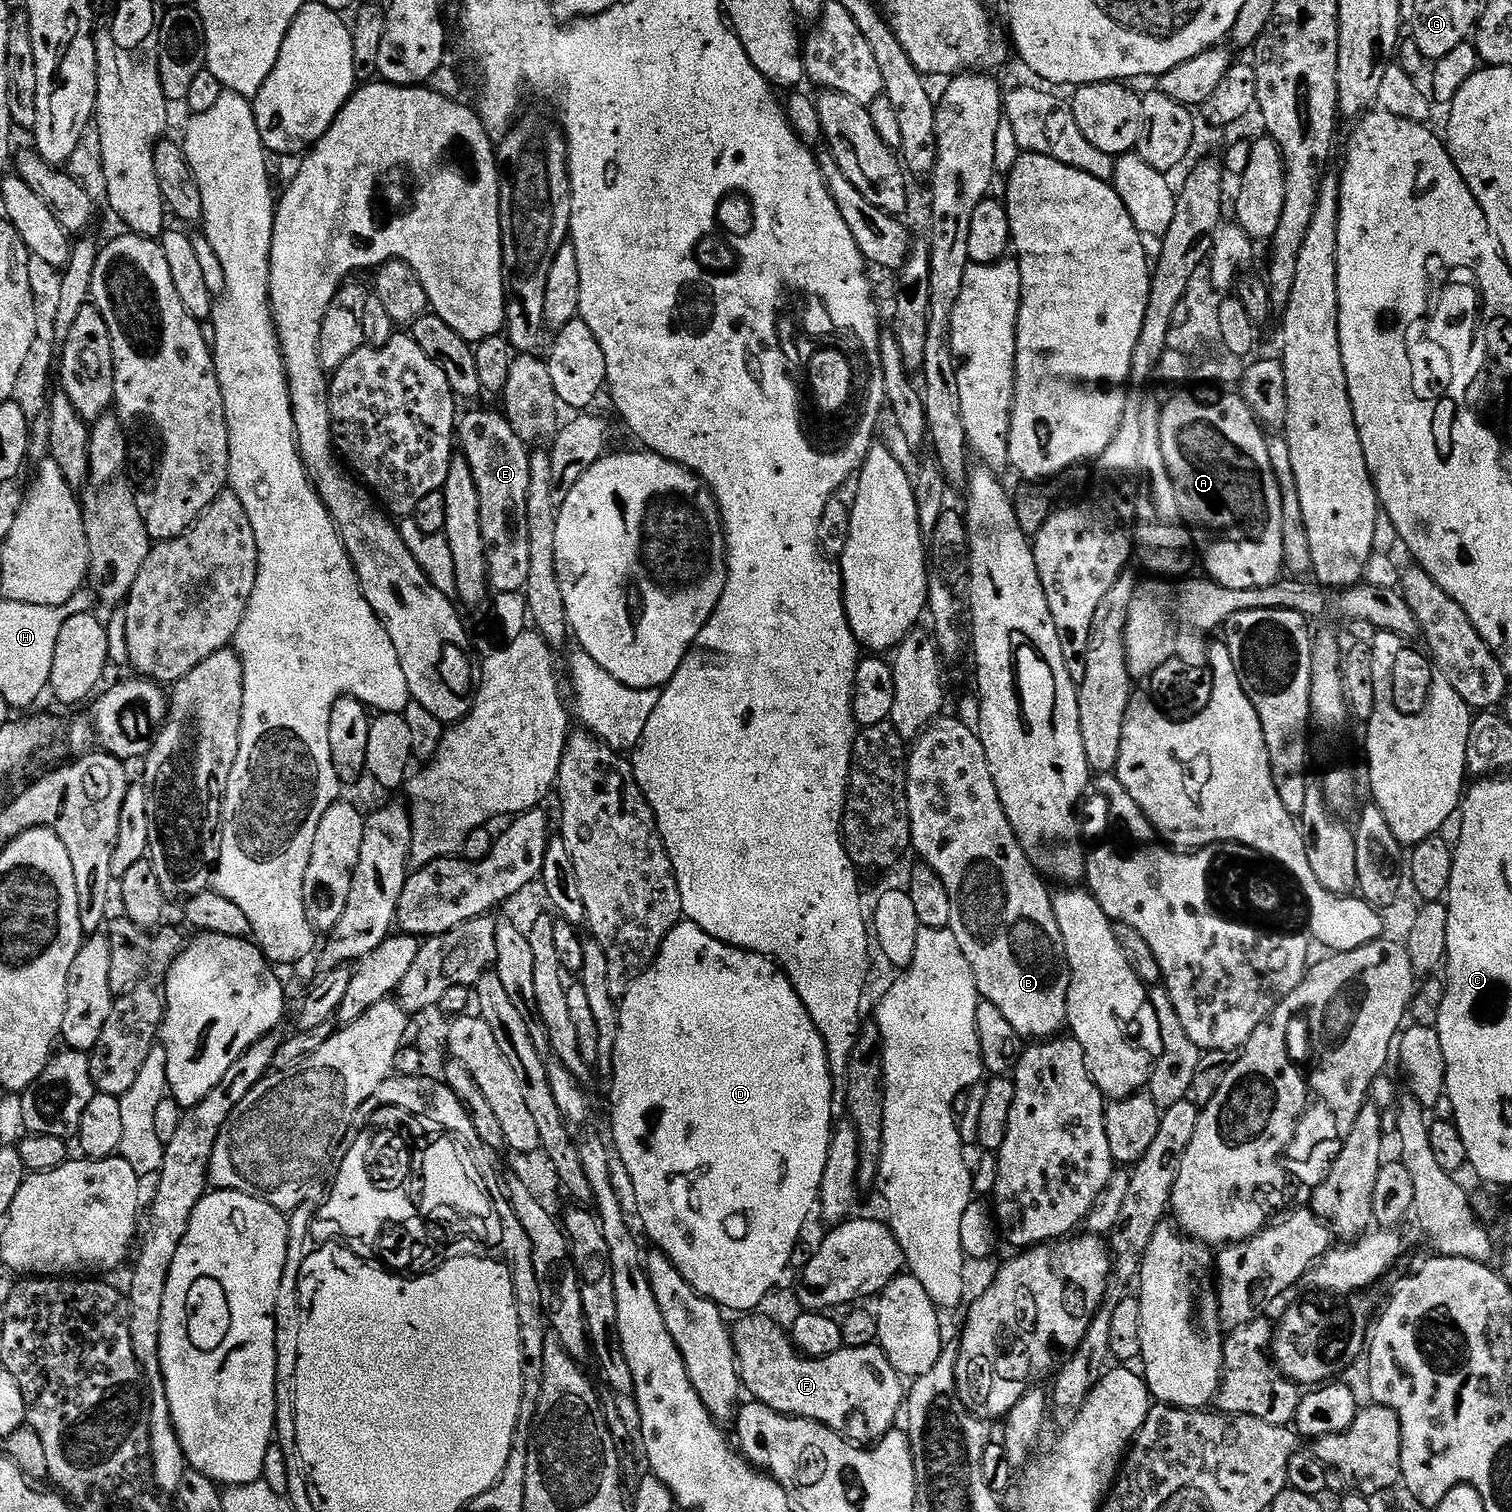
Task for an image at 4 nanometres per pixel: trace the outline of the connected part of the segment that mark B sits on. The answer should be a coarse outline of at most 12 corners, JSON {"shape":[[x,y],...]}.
{"shape":[[935,721],[902,772],[976,991],[1063,1029],[1052,899],[984,747]]}

